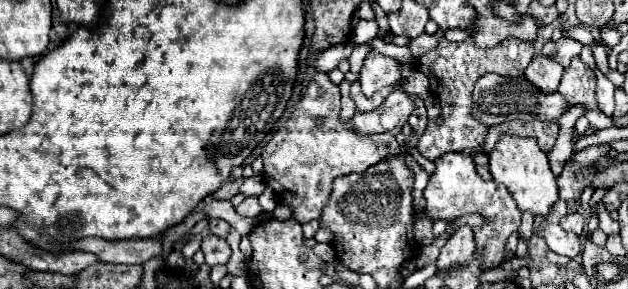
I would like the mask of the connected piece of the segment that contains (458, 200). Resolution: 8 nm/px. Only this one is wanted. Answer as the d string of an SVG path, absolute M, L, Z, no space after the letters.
M445 153L445 157L439 157L435 161L435 171L429 177L429 185L423 191L423 197L427 201L425 213L427 217L435 221L453 221L467 213L483 215L487 221L485 225L473 227L475 235L475 249L481 253L481 265L485 269L499 267L503 261L505 243L511 233L515 233L521 225L521 211L517 209L513 197L503 185L497 185L493 181L483 181L479 173L475 171L471 153Z

